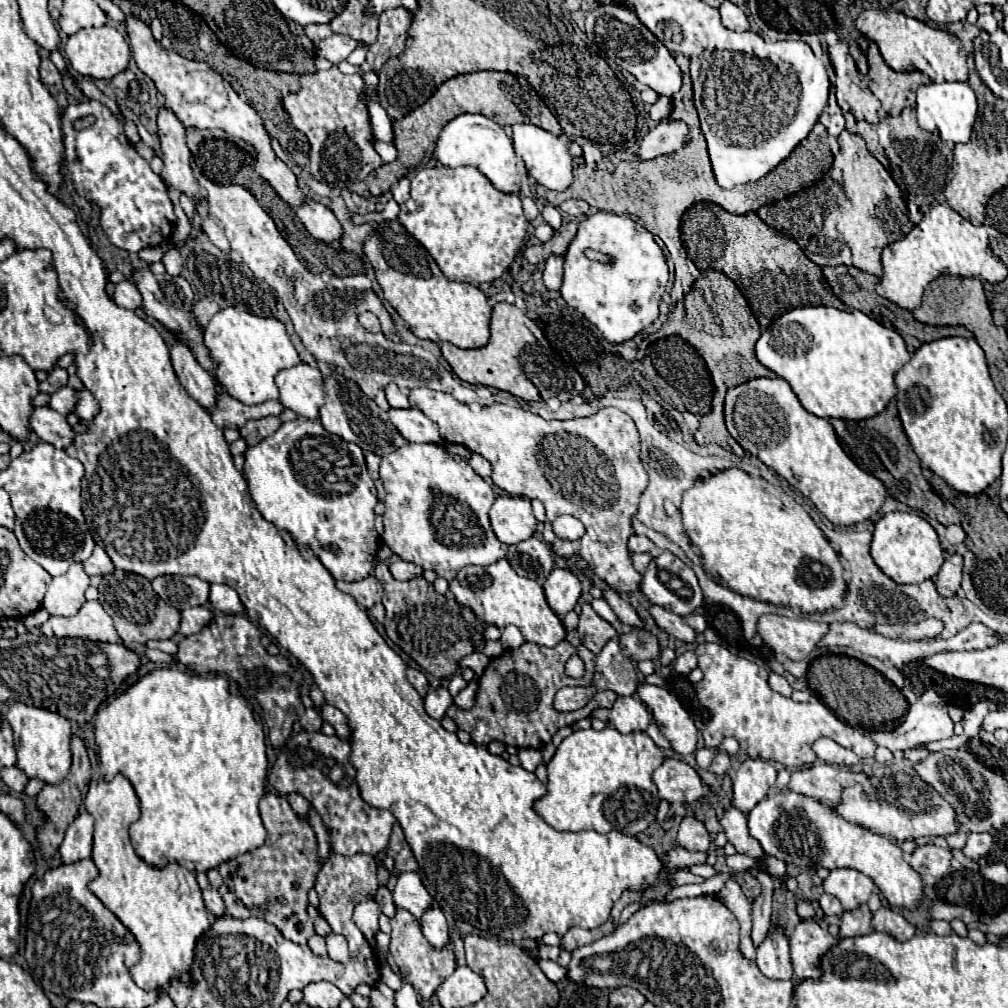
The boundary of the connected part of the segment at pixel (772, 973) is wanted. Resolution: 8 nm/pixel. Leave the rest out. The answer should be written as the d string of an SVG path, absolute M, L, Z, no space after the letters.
M781 929L769 931L767 939L757 949L755 959L759 971L769 979L791 979L791 957L789 957L789 941L785 939Z

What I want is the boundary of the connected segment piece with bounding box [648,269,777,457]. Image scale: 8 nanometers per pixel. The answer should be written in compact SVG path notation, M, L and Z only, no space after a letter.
M705 269L701 273L701 277L693 283L691 291L685 295L684 305L687 312L684 321L688 328L679 330L679 325L683 325L683 319L669 313L669 319L661 325L661 329L650 334L648 338L654 342L667 335L677 335L692 345L703 357L712 377L714 393L711 413L701 417L701 427L699 427L698 433L703 435L705 443L716 443L733 451L737 457L743 457L745 451L727 431L724 419L724 401L727 387L737 387L737 385L747 383L757 377L769 377L769 379L777 377L773 371L763 367L755 357L753 347L761 335L759 323L753 317L745 297L739 293L735 283L725 273L719 273L715 269Z

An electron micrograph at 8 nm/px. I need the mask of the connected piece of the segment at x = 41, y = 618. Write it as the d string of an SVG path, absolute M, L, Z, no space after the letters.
M41 607L41 609L37 609L35 613L29 613L27 617L23 617L21 621L23 621L23 625L25 625L27 629L35 629L35 627L41 627L47 619L49 619L49 613Z

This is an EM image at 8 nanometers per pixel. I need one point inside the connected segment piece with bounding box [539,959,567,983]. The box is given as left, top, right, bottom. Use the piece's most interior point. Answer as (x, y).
(555, 972)

